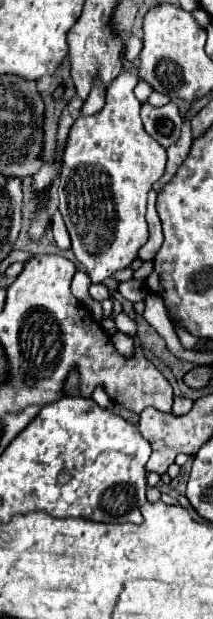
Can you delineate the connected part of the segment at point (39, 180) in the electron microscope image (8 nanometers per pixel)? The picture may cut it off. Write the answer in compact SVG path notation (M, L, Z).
M42 165L40 171L34 175L34 183L32 185L34 185L36 191L42 191L42 189L52 185L54 177L56 177L56 165Z

